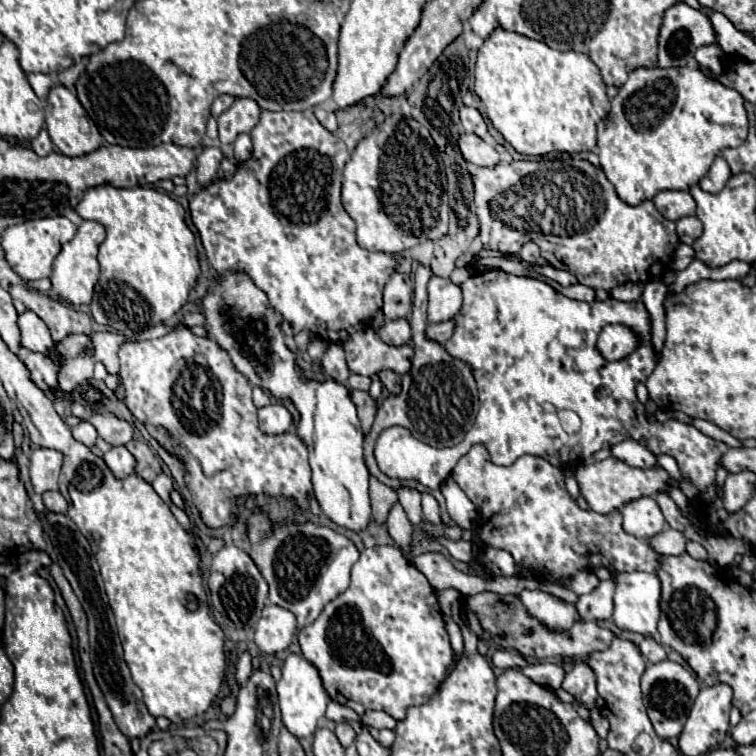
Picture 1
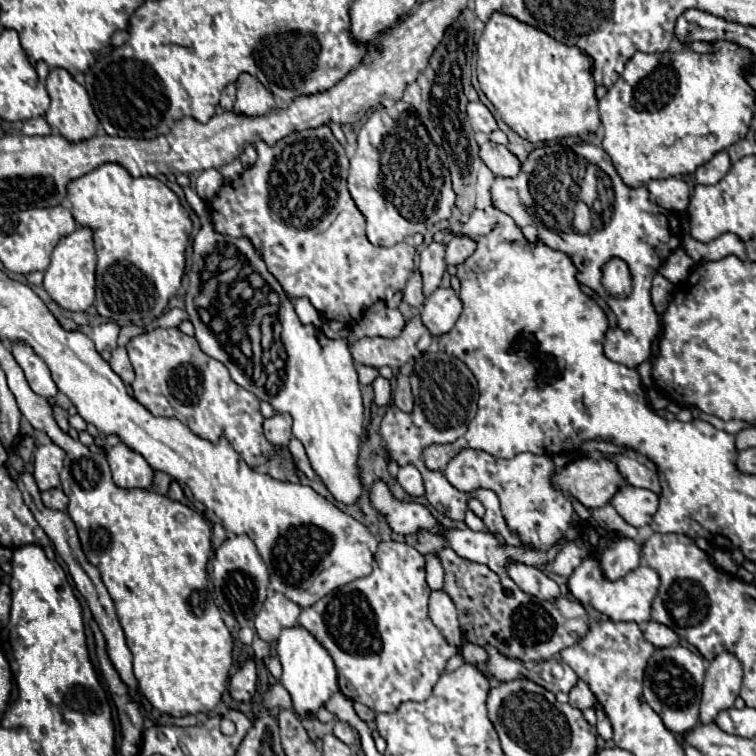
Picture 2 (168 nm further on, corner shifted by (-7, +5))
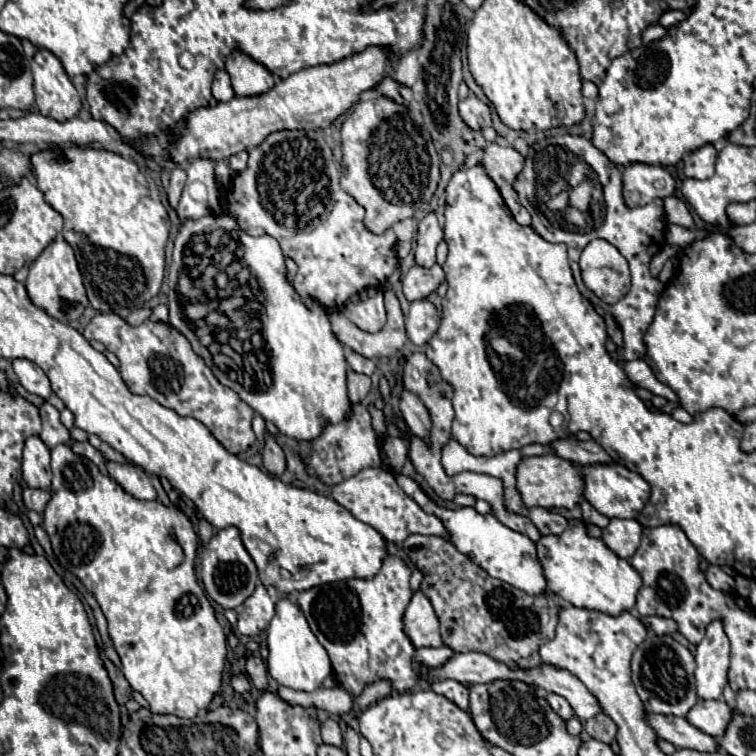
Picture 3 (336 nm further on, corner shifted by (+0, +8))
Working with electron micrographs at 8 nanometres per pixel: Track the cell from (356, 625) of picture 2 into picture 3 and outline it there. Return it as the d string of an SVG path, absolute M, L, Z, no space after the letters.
M388 554L374 578L350 578L290 594L290 600L302 610L310 630L326 648L336 684L354 698L368 684L380 680L388 680L396 692L408 692L422 678L420 664L414 658L416 646L404 632L404 608L412 598L410 574L412 570L400 556Z

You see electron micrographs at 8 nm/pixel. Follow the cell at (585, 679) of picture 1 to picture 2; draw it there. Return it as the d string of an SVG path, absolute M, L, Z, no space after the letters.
M579 681L575 685L575 689L569 693L569 705L577 707L581 711L595 705L595 695L591 693L591 689L589 689L589 685L585 681Z

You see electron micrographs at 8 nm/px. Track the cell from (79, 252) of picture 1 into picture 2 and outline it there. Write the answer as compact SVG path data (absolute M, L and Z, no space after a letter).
M79 227L71 235L63 237L51 253L51 263L43 277L43 287L49 297L67 311L87 311L95 299L95 249L91 229Z

